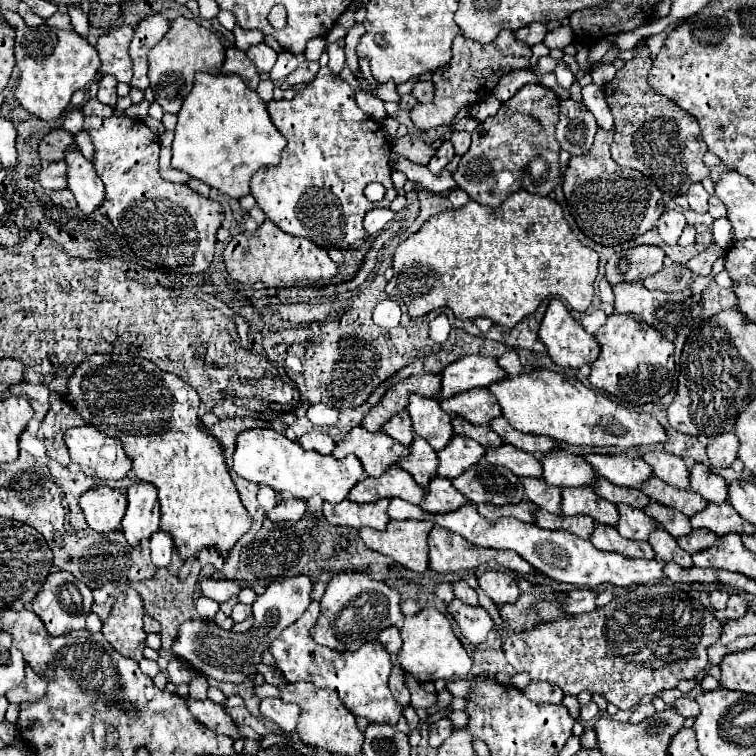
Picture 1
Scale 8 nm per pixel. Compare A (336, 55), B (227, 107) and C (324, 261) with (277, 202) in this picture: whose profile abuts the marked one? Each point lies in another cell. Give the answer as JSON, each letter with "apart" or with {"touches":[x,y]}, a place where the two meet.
{"A":{"touches":[332,71]},"B":{"touches":[281,152]},"C":{"touches":[297,236]}}

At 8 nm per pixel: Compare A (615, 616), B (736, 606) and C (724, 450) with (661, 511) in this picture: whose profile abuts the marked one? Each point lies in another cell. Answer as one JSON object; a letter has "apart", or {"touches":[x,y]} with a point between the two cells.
{"A":"apart","B":"apart","C":"apart"}

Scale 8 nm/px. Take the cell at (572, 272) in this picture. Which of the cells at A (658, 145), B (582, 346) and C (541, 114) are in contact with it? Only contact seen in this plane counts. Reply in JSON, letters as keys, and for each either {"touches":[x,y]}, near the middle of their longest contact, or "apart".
{"A":"apart","B":{"touches":[562,302]},"C":{"touches":[508,197]}}

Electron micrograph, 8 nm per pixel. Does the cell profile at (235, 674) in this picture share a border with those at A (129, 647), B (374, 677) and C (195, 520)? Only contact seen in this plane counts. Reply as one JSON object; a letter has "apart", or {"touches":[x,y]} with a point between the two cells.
{"A":"apart","B":{"touches":[289,625]},"C":"apart"}

